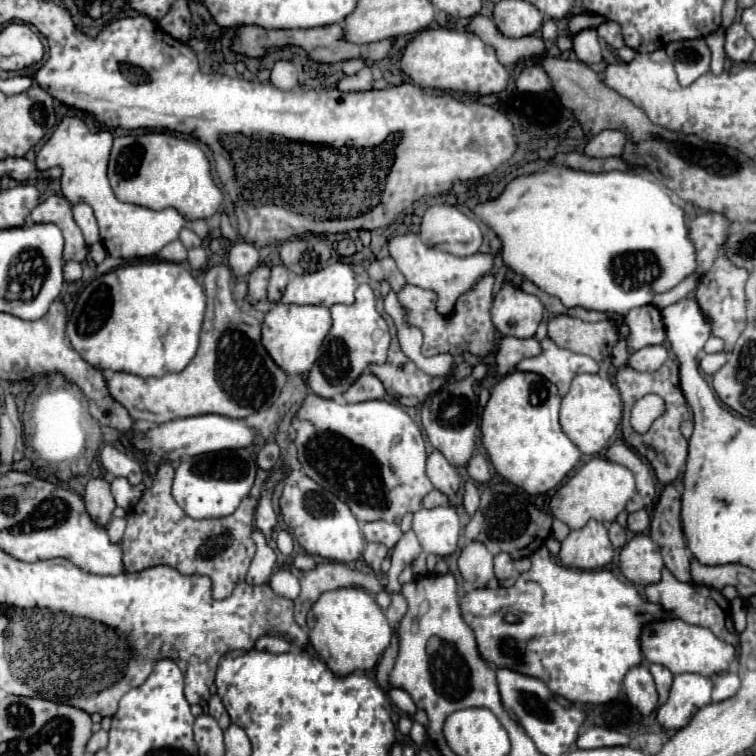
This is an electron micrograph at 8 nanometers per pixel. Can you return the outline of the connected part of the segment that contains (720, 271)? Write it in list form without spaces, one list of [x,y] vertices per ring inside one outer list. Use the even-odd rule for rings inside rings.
[[[718,256],[712,268],[702,276],[698,290],[696,290],[696,300],[704,314],[710,320],[712,326],[712,336],[718,336],[724,340],[724,352],[730,352],[746,328],[746,296],[744,296],[744,284],[746,284],[748,272],[742,268],[736,268],[730,260],[724,256]]]

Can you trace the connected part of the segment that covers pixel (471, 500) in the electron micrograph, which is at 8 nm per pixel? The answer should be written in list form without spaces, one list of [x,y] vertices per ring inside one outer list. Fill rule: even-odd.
[[[468,480],[468,482],[466,482],[466,494],[464,494],[466,514],[468,514],[468,516],[476,514],[478,506],[480,506],[480,496],[478,496],[478,490],[476,490],[476,482],[474,482],[474,480]]]

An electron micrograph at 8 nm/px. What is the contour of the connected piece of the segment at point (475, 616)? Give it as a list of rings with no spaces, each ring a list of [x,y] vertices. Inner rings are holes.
[[[540,546],[530,556],[532,568],[518,576],[510,588],[472,590],[460,598],[460,608],[466,624],[474,630],[480,654],[498,668],[512,668],[516,672],[540,678],[554,694],[580,704],[604,704],[618,696],[626,672],[644,662],[640,650],[640,634],[652,620],[666,620],[670,614],[660,606],[648,602],[634,584],[620,582],[610,570],[572,570],[556,564],[546,546]],[[512,612],[520,618],[516,624],[506,624],[504,614]]]

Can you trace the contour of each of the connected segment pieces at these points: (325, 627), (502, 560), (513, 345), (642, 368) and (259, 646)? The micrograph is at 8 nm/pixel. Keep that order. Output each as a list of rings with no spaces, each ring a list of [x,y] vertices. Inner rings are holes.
[[[340,588],[324,592],[314,602],[306,622],[314,650],[338,676],[346,676],[354,670],[372,670],[392,638],[384,610],[364,588]]]
[[[498,554],[494,558],[494,572],[498,580],[506,580],[510,576],[514,576],[514,560],[510,554]]]
[[[506,336],[500,340],[498,344],[498,352],[496,352],[496,370],[498,374],[508,374],[512,368],[516,368],[516,364],[522,358],[528,356],[536,356],[540,354],[540,344],[536,338],[512,338]]]
[[[646,346],[630,356],[630,366],[638,372],[654,372],[658,370],[670,356],[670,350],[666,346]]]
[[[262,636],[256,640],[256,650],[264,650],[264,652],[272,652],[272,654],[282,654],[290,650],[290,644],[280,638],[280,636]]]

